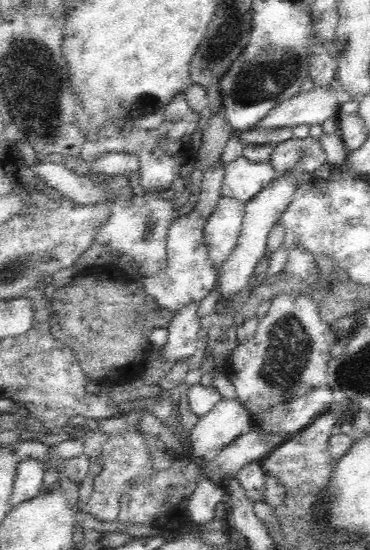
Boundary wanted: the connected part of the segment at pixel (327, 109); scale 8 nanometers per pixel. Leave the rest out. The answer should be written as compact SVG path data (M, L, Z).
M316 85L308 91L296 93L276 105L259 125L262 127L296 127L296 125L323 125L329 117L339 113L334 87Z

